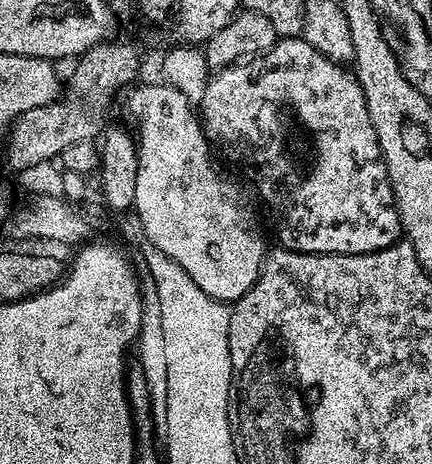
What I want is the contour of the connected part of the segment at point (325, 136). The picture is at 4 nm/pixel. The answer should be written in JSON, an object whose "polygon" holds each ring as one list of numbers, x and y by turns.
{"polygon":[[300,36,281,38,264,54,244,64,218,69,205,86,199,103,199,117,210,143,218,151,221,149,235,165,242,166,249,173,258,196,265,201,265,206,273,217,273,230,281,241,278,243,284,249,294,250,300,254,370,254,394,246,402,237,401,217,397,211,397,203,393,201,393,186,389,183,385,157,381,154,379,140,371,124,371,116,367,112,367,100,363,96,363,88,344,65,332,62,327,56,311,48,311,44,307,44,304,38]]}

